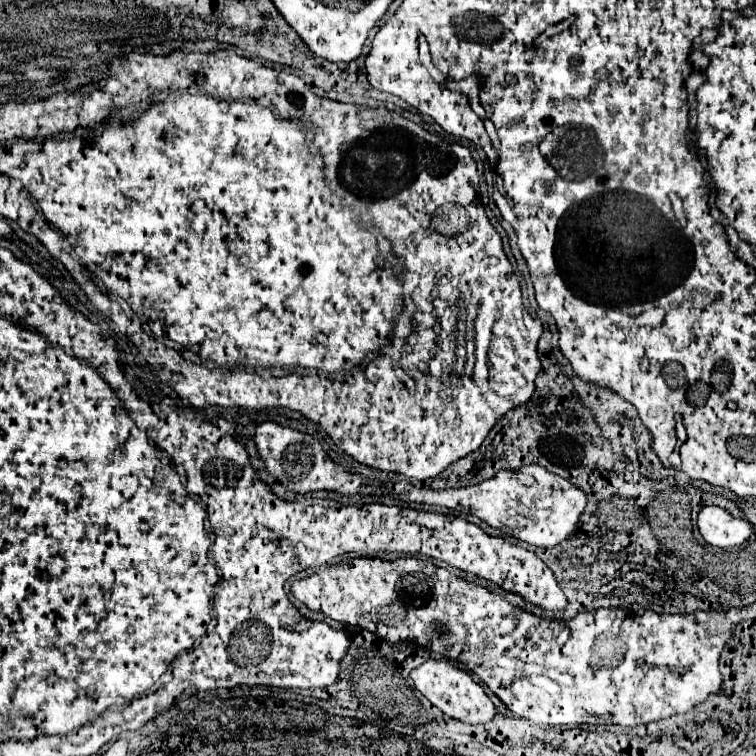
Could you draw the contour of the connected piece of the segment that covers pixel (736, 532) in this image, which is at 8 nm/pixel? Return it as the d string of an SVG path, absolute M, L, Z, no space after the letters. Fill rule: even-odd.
M707 505L699 511L697 525L703 539L709 545L723 547L723 549L745 543L755 531L751 521L733 517L727 509L715 507L715 505Z

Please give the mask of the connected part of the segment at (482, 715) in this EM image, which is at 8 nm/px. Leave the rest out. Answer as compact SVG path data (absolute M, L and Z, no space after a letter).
M425 661L423 665L411 671L411 679L415 681L417 691L421 691L439 711L457 721L481 725L489 723L495 717L495 705L487 697L483 687L475 683L467 671L455 667L451 661Z

